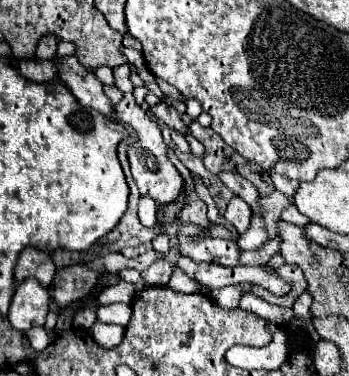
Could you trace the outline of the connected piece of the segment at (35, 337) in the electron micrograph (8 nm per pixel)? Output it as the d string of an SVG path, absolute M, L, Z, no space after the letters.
M40 326L40 328L30 328L30 330L26 332L26 336L28 336L28 340L30 340L30 346L32 346L36 352L42 352L42 350L52 342L54 332L48 332L48 330L44 330L44 328Z

